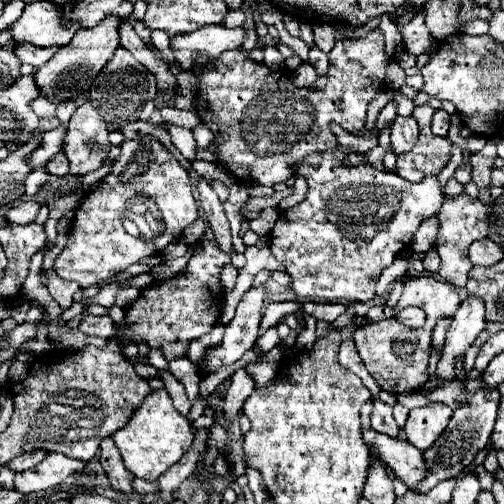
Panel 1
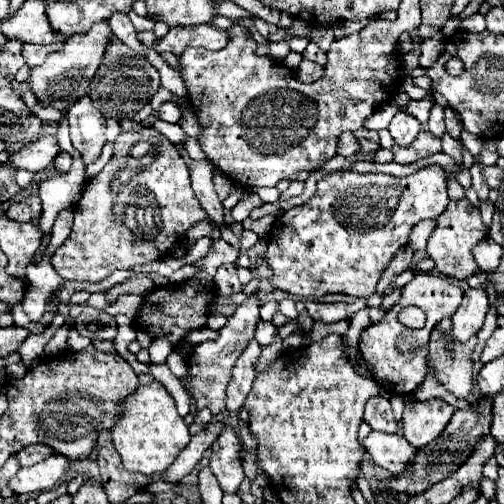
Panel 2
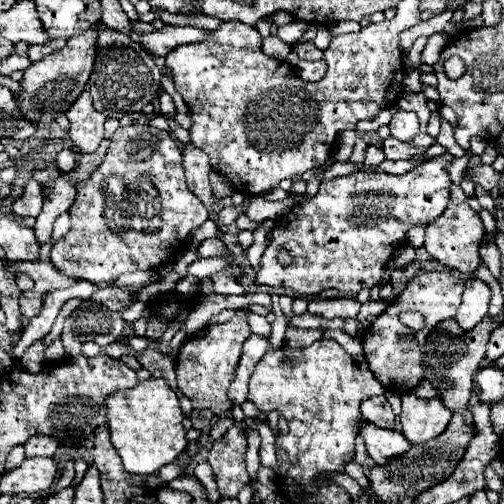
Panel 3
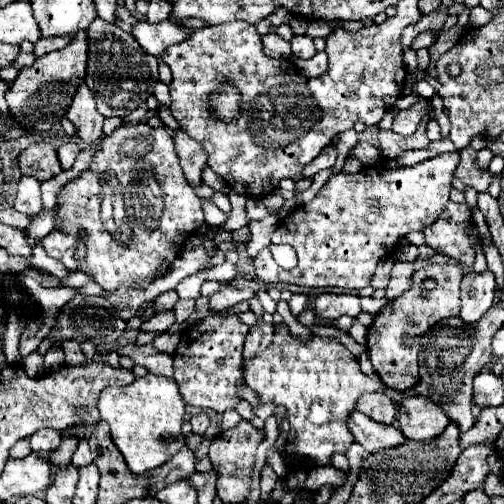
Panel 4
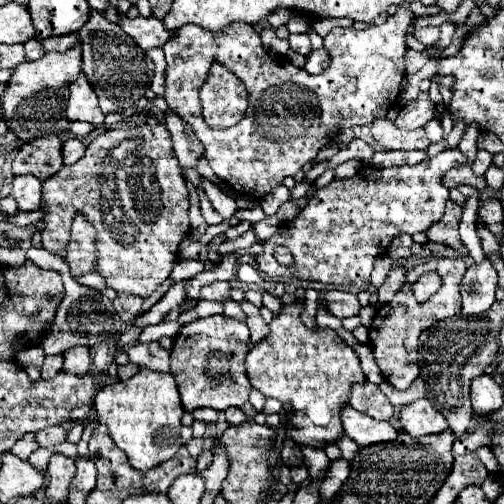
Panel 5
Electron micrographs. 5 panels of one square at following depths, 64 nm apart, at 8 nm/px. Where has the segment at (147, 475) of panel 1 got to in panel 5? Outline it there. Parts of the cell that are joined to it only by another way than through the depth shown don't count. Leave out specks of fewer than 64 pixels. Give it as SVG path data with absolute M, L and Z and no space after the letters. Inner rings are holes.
M142 370L140 374L98 390L94 408L100 424L106 424L114 444L126 452L128 462L136 470L150 470L170 460L182 446L180 418L184 408L180 404L176 380L172 374Z

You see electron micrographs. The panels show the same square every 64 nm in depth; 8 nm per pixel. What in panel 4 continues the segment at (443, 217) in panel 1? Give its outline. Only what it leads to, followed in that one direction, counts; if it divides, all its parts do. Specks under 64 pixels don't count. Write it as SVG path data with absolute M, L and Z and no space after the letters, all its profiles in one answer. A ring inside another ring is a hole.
M448 202L442 216L434 224L424 228L426 244L438 254L456 260L462 266L474 264L476 250L470 236L476 232L478 230L474 226L474 218L466 202L464 204Z

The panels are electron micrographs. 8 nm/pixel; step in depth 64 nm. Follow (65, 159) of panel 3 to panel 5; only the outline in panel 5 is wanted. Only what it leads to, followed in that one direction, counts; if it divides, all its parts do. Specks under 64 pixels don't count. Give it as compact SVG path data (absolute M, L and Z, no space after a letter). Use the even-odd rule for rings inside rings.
M72 138L72 140L66 140L64 146L62 146L62 162L64 164L74 164L76 160L80 160L84 156L84 142L80 138Z

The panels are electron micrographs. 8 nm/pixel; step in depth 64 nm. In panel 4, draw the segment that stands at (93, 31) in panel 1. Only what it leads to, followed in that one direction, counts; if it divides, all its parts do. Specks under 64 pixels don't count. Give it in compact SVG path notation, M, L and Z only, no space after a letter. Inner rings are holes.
M78 32L72 42L56 52L50 52L42 58L36 58L36 62L28 68L22 68L18 78L12 82L12 90L8 90L6 100L10 106L12 116L24 124L24 128L30 134L48 132L54 124L64 118L64 112L68 112L72 104L72 96L76 94L78 84L84 80L84 72L88 64L88 36L86 32Z

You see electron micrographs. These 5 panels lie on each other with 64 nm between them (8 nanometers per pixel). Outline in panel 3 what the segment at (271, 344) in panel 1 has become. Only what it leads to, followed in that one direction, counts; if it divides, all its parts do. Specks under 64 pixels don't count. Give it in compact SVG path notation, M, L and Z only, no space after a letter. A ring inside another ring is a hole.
M250 314L250 326L252 326L252 332L258 336L270 336L270 332L272 332L270 322L258 314Z

